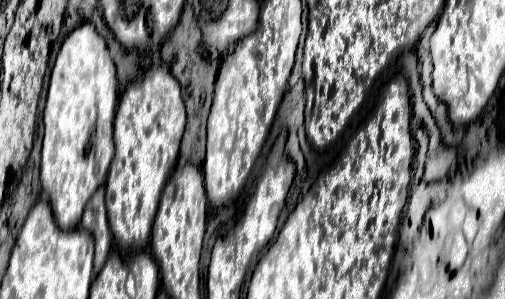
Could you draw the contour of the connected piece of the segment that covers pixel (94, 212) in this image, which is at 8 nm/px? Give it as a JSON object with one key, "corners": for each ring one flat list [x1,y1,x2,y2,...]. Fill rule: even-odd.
{"corners":[[104,186,98,188,98,192,92,196,92,200,86,204,84,216,82,216,82,228,92,232,96,242,96,274,102,270,110,248,112,248,112,234,108,228,106,218,106,204,104,204]]}

